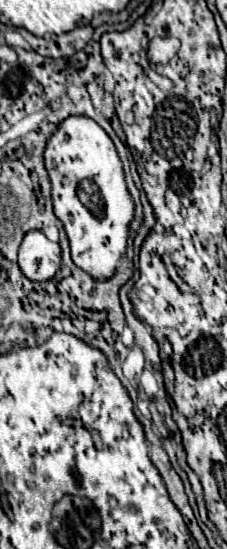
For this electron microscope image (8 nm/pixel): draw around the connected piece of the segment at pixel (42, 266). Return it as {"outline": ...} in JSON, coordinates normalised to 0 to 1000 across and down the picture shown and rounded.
{"outline":[[[132,419],[79,455],[79,485],[97,499],[141,514],[220,510],[273,477],[264,444],[229,441],[176,419]]]}

